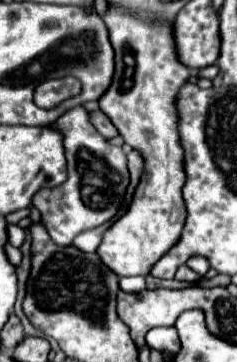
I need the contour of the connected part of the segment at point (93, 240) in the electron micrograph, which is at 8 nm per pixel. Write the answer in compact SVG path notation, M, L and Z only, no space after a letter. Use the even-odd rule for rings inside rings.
M93 231L81 233L81 235L73 241L73 245L75 245L77 249L81 249L81 251L95 251L95 249L99 247L99 243L101 243L101 235L93 235Z

